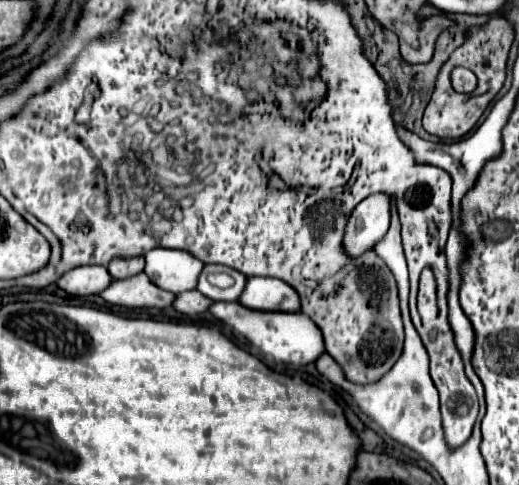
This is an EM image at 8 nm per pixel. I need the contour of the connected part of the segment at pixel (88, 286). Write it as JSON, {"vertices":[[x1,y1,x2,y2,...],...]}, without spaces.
{"vertices":[[79,266,69,270,57,286,71,296,91,296,103,292,111,284,111,274,105,266]]}

